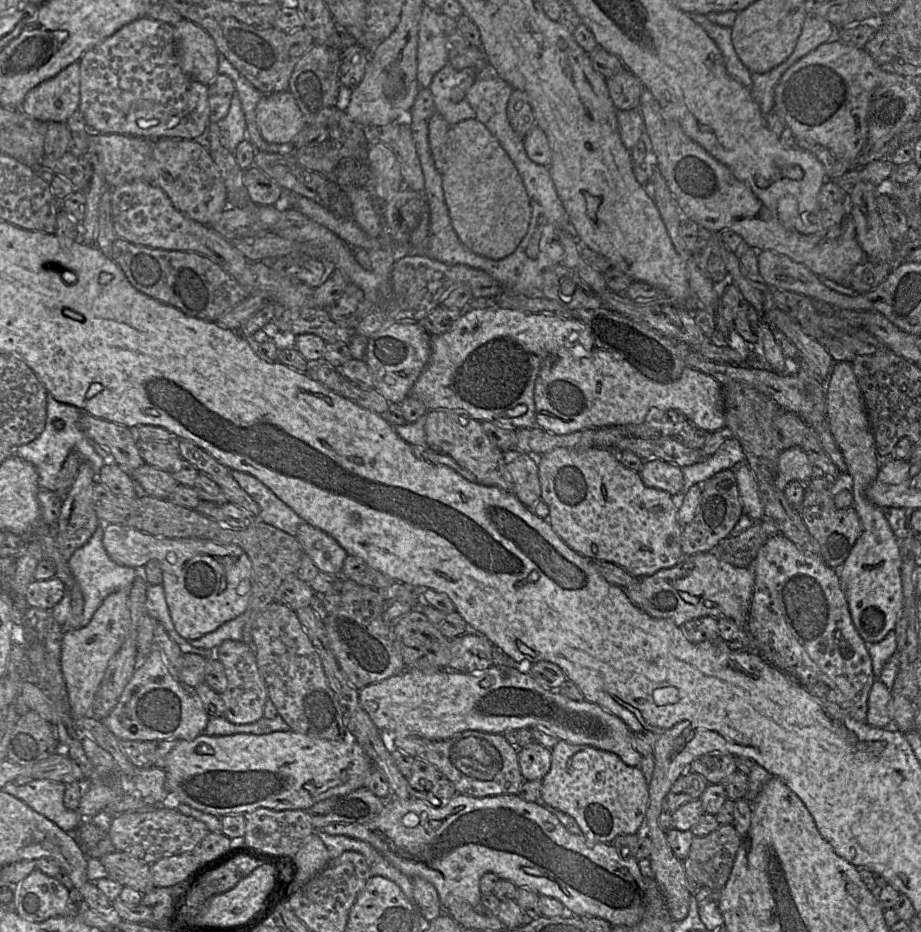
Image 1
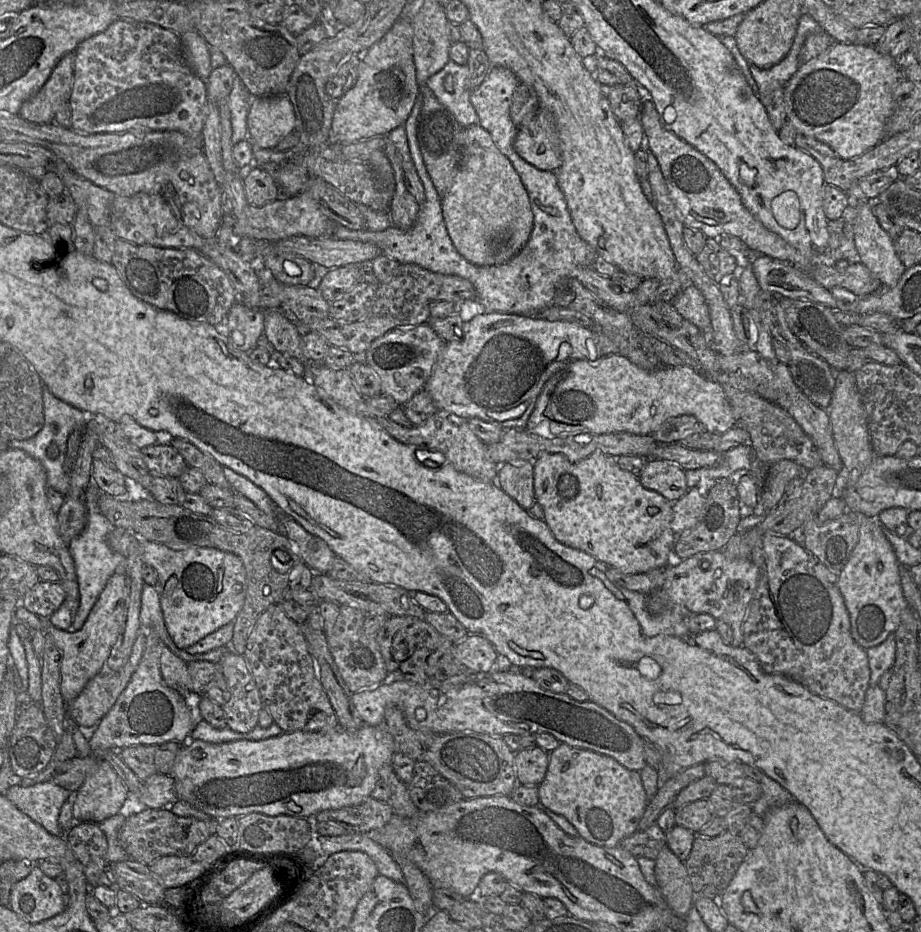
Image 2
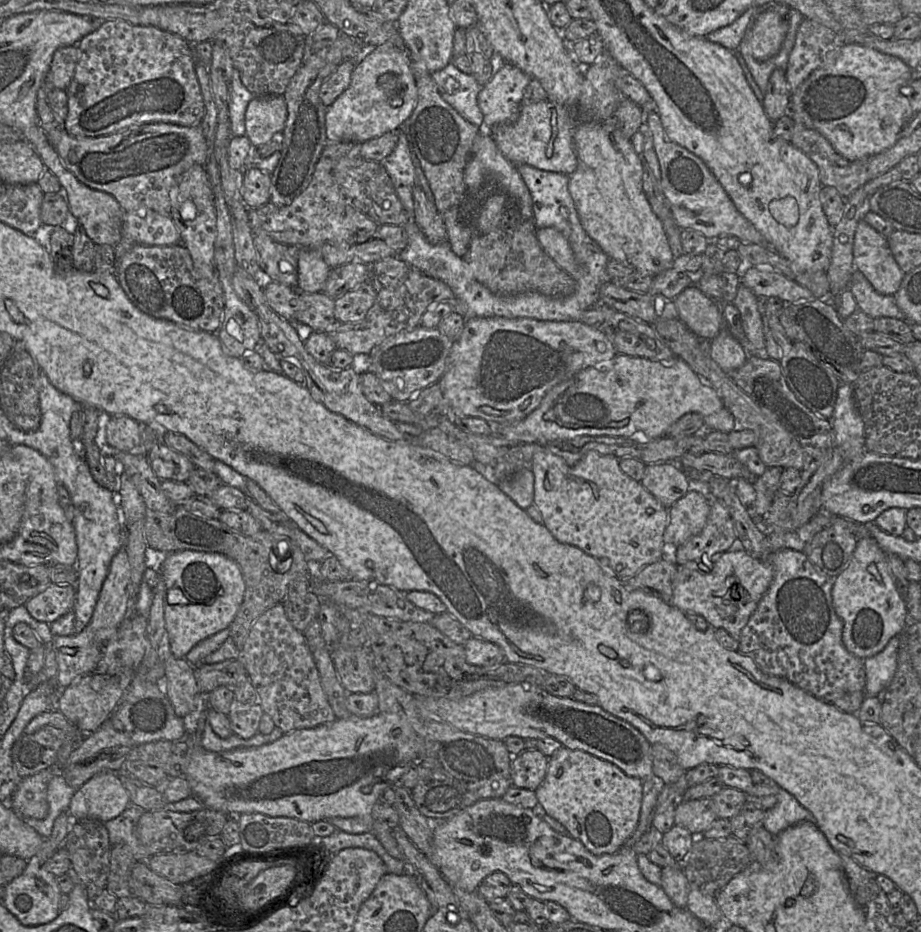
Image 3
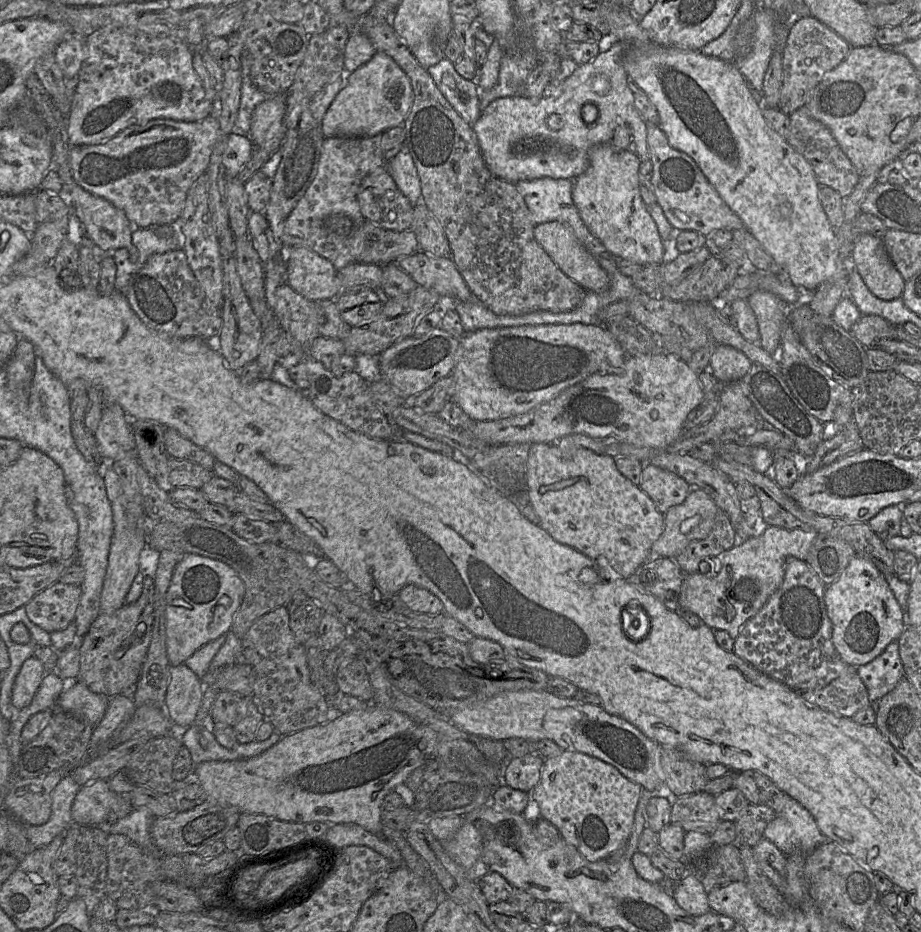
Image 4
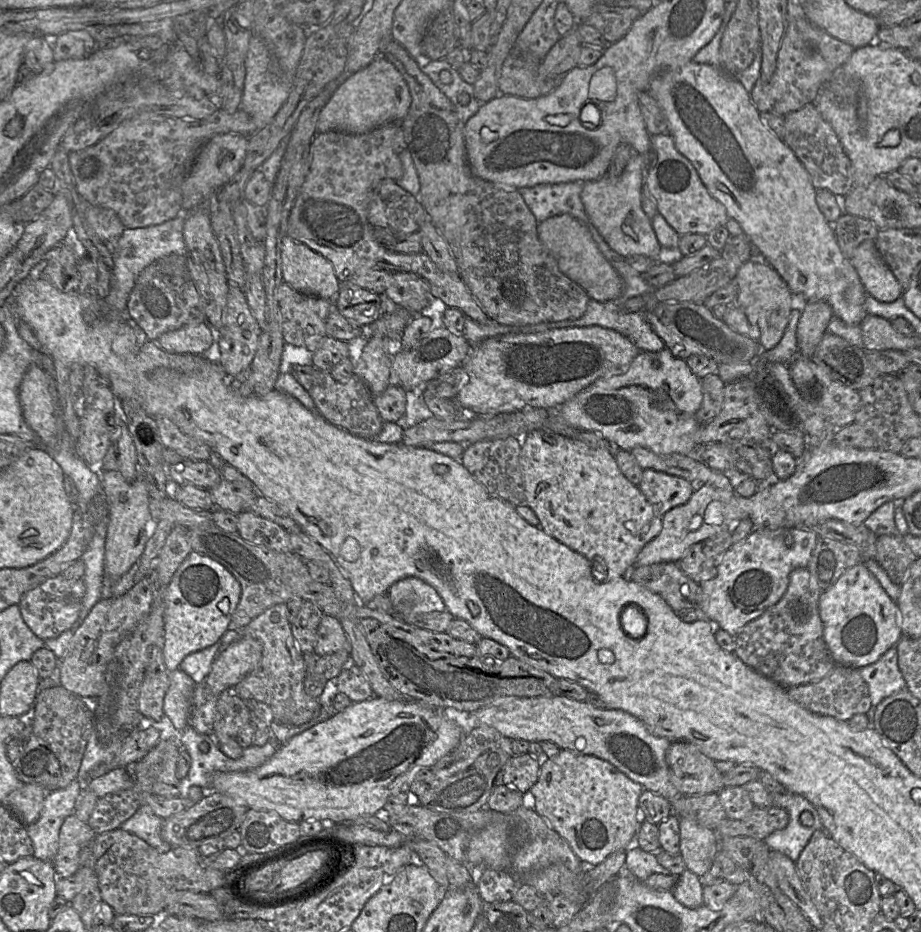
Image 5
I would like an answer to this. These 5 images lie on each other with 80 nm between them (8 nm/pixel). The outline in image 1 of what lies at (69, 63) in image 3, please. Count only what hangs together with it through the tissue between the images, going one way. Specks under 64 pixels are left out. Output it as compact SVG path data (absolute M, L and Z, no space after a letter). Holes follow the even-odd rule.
M76 61L41 82L25 95L20 110L40 121L65 123L79 108L79 71L79 62Z

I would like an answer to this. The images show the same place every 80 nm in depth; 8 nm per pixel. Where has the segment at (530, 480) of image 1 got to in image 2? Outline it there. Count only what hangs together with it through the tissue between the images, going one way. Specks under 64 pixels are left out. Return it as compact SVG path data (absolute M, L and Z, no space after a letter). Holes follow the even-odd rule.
M531 461L502 464L496 481L526 511L535 503L533 468Z

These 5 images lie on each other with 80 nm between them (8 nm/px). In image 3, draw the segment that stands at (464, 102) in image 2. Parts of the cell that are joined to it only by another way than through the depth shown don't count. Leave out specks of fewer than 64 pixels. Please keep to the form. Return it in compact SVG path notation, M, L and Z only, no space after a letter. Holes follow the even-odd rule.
M453 61L441 70L430 73L437 85L438 91L449 105L451 105L464 119L480 127L483 125L483 114L478 106L478 94L482 86L472 74L461 72ZM447 77L456 79L460 87L457 91L449 93L444 88Z

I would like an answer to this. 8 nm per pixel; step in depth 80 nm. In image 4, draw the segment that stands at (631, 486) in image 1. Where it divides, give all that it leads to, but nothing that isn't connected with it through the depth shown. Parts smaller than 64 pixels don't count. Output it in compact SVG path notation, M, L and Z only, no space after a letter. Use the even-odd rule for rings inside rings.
M532 443L527 461L526 493L527 503L540 518L539 526L555 541L590 558L599 582L629 578L650 559L651 548L664 529L664 514L639 485L620 473L615 458L587 448L579 448L571 458L565 458L553 443Z

